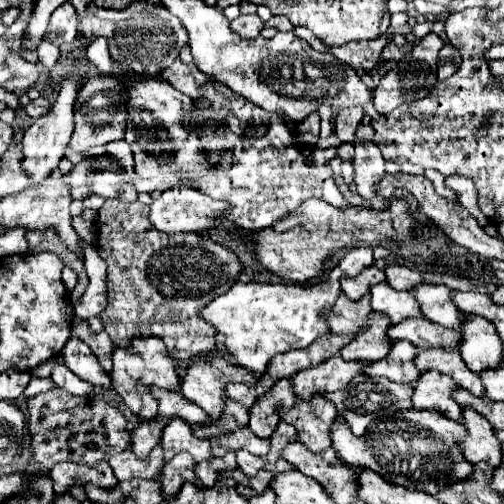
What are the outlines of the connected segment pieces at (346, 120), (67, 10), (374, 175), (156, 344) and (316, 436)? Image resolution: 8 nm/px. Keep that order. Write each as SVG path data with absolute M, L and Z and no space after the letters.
M346 108L338 112L336 116L336 136L342 144L354 144L356 142L356 128L362 122L362 108Z
M64 2L62 6L58 6L58 10L54 10L50 22L48 22L48 30L44 34L44 38L48 42L56 42L56 44L64 44L64 42L72 42L78 34L78 16L76 10L70 2Z
M356 142L356 156L352 160L356 168L356 188L358 194L376 210L390 206L390 198L382 198L376 190L376 184L386 176L386 166L380 150L372 142Z
M134 338L134 342L130 342L130 350L122 350L116 346L112 362L114 362L114 370L110 374L112 388L122 396L124 404L146 422L154 420L158 410L158 400L152 396L150 388L158 386L170 392L180 388L180 376L176 372L178 364L168 356L168 350L160 338Z
M324 396L312 398L312 402L298 400L294 408L280 410L280 416L298 430L300 442L308 450L318 454L330 448L330 428L338 418L334 402Z

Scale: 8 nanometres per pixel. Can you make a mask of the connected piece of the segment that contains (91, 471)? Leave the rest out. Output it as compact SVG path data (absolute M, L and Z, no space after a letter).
M62 462L62 466L54 466L50 478L54 480L56 494L66 494L72 486L82 486L82 484L92 484L106 490L118 484L108 462L102 462L102 474L90 466L70 466L70 462Z

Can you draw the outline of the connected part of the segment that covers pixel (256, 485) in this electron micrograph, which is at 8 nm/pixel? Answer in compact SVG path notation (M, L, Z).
M234 470L234 472L228 472L228 476L236 480L236 490L238 490L242 496L250 498L250 496L262 494L266 488L270 488L270 482L272 482L272 478L274 478L274 472L266 470L266 472L260 472L256 478L250 478L250 476L246 476L244 472Z

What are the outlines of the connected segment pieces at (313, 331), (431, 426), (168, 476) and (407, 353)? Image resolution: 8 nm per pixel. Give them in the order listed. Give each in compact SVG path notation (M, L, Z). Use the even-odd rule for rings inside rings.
M353 248L329 272L326 280L318 284L290 286L236 282L226 294L210 302L210 306L202 308L202 316L224 334L224 344L236 364L254 374L264 374L272 356L288 350L308 348L316 338L330 334L326 314L342 292L340 279L342 276L358 276L364 268L372 266L372 262L372 248Z
M408 410L392 418L392 434L374 434L372 444L368 444L366 436L354 436L346 424L336 422L332 428L332 448L338 458L350 466L374 470L396 486L436 496L446 484L466 480L474 472L474 466L464 460L460 450L466 436L468 434L462 424L448 420L438 412Z
M178 454L178 458L166 462L160 482L164 484L164 498L174 498L178 488L182 488L182 484L186 482L200 486L200 480L194 474L194 460L190 458L190 454Z
M398 340L398 342L392 342L392 350L386 358L372 362L366 368L366 374L384 376L398 384L414 384L414 382L418 382L418 378L422 374L416 368L414 358L416 358L416 348L406 340Z

